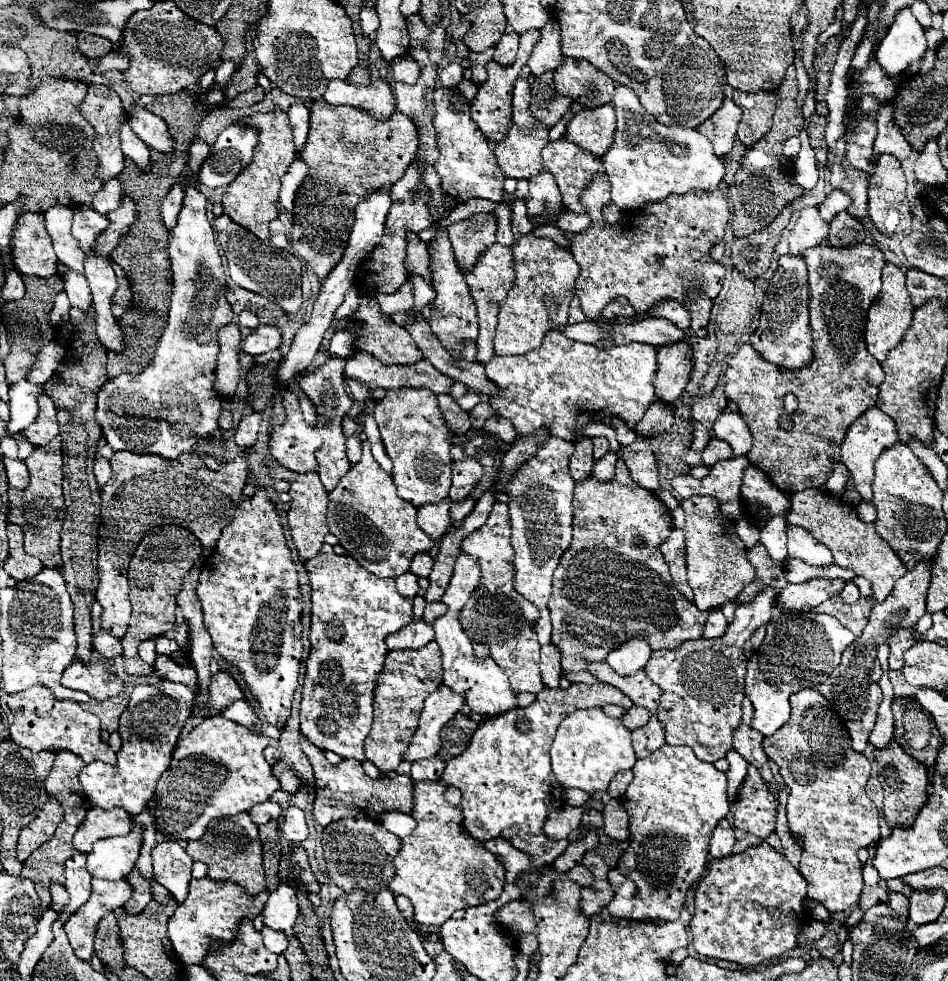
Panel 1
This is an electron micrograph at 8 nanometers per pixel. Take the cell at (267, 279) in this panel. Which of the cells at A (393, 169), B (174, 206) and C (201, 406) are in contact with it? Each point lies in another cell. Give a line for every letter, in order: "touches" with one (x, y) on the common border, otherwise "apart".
A: touches (294, 254)
B: apart
C: touches (224, 266)

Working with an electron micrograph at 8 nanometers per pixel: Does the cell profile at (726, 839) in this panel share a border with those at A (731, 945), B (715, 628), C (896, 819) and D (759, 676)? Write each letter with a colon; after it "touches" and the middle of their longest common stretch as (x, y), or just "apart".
A: touches (720, 857)
B: apart
C: apart
D: apart

